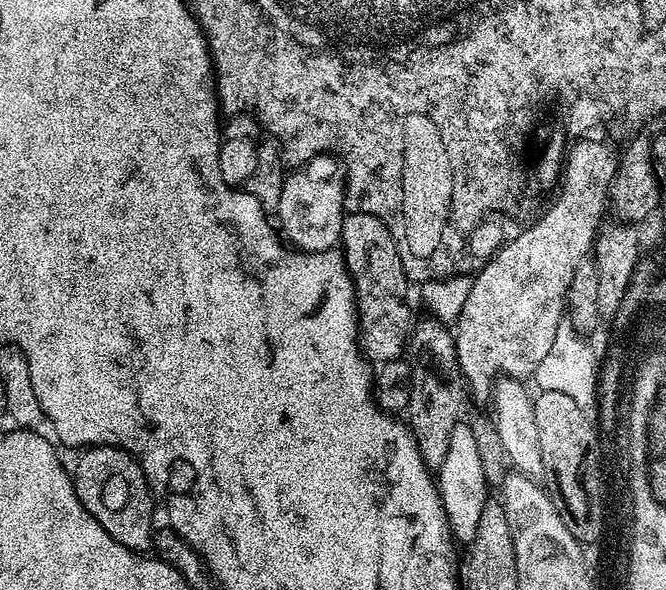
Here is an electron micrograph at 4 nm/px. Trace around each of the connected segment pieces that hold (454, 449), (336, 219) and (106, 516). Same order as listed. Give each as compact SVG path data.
M467 422L456 424L454 430L450 430L446 458L435 473L434 479L448 515L448 525L452 531L453 541L464 546L471 544L474 532L478 530L478 518L481 517L482 510L490 499L490 487L487 484L485 471L482 470L477 441Z
M321 154L299 165L284 177L281 201L274 216L283 239L297 251L326 252L340 243L340 231L346 215L344 181L346 173L341 161L331 154Z
M104 445L85 449L79 456L72 477L83 508L120 545L135 552L147 551L152 545L155 515L148 508L148 496L140 496L140 492L108 492L108 449Z

